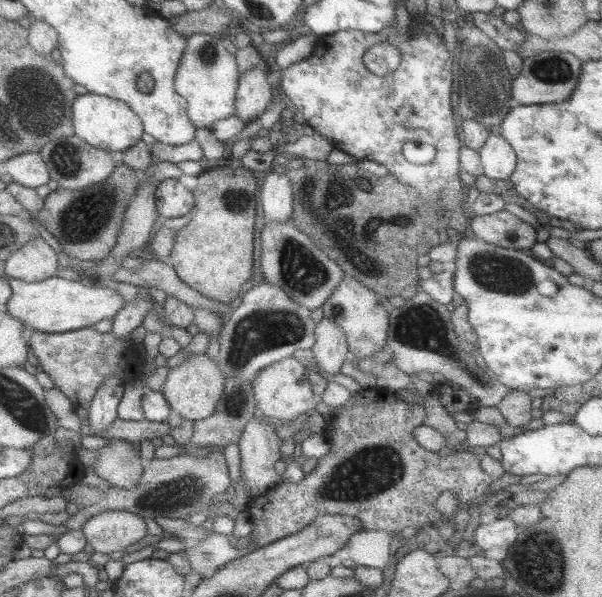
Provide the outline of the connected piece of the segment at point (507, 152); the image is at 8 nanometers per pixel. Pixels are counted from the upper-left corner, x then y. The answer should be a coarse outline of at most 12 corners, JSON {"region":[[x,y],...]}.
{"region":[[501,133],[478,151],[483,174],[509,180],[517,155]]}

